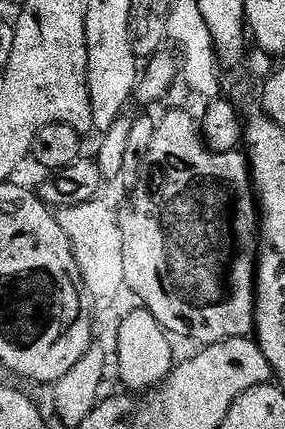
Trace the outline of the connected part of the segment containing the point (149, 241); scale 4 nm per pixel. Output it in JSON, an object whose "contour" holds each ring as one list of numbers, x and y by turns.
{"contour":[[172,110,164,119,156,123,153,146,149,148,148,159,152,168,152,183,140,190,132,198,132,203,119,215,122,232,122,245,125,248,125,287,140,297,139,305,149,310,169,335,180,338,193,338,201,347,213,346,231,338,247,338,256,329,256,263,260,253,260,211,252,181,252,171,248,159,239,149,214,151,205,142,201,133,201,123,184,110]]}

